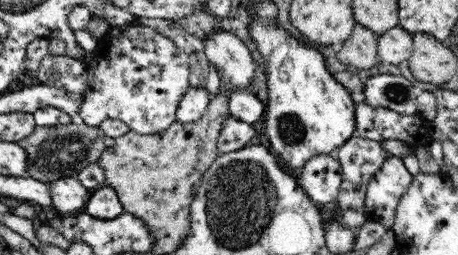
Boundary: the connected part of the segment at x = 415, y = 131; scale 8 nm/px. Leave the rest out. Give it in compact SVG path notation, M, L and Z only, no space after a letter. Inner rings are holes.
M356 99L355 135L382 143L400 140L413 149L426 148L432 141L431 121L418 115L405 116L386 108L372 108Z

